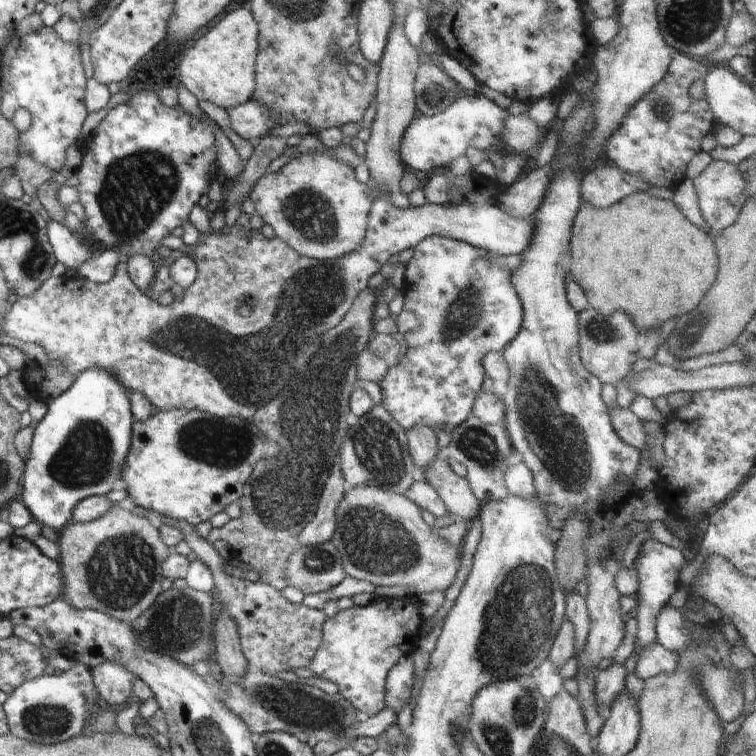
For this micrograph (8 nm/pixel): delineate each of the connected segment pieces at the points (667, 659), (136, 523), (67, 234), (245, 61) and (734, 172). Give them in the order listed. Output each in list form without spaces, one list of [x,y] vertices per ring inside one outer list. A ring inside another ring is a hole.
[[[654,640],[650,646],[638,652],[638,662],[635,667],[635,675],[642,680],[658,674],[672,674],[674,668],[678,668],[676,653],[666,650],[660,642]]]
[[[114,504],[100,518],[88,523],[67,524],[59,533],[58,562],[62,570],[63,598],[74,608],[96,610],[124,624],[131,624],[154,604],[161,593],[162,562],[171,550],[162,542],[159,530],[148,518],[138,516],[128,504]]]
[[[57,221],[48,222],[47,237],[54,252],[54,258],[66,268],[68,272],[76,271],[86,258],[90,258],[93,251],[79,236]]]
[[[236,8],[228,12],[200,38],[191,42],[176,59],[180,86],[198,100],[212,102],[227,110],[248,102],[256,90],[255,62],[258,56],[258,22],[251,10]]]
[[[712,160],[694,180],[694,186],[698,195],[699,208],[704,216],[704,222],[710,224],[716,232],[730,226],[739,215],[744,203],[748,200],[746,186],[749,179],[746,173],[738,170],[738,165],[726,161]]]

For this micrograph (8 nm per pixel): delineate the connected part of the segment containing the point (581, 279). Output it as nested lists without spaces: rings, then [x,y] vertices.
[[[634,192],[604,210],[582,201],[573,222],[569,252],[572,266],[568,274],[584,290],[590,307],[602,316],[616,310],[628,312],[636,328],[645,335],[664,321],[694,310],[718,274],[719,260],[713,237],[694,226],[670,199]]]

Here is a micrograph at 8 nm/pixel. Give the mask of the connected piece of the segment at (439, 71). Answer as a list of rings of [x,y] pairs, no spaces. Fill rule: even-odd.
[[[421,64],[415,78],[415,106],[422,115],[435,115],[466,94],[438,64]]]

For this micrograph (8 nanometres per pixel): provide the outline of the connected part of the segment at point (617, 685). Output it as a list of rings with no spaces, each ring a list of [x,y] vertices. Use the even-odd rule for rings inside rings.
[[[614,662],[608,668],[597,670],[595,673],[596,700],[610,709],[614,698],[625,691],[626,670],[624,664]]]

